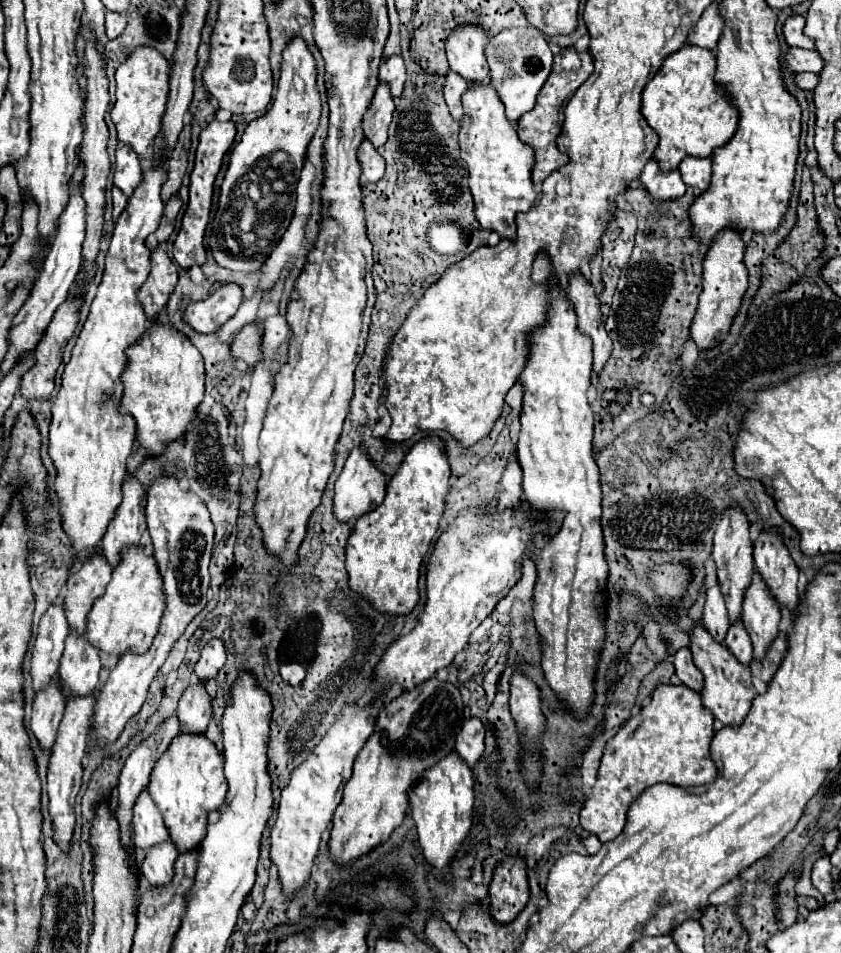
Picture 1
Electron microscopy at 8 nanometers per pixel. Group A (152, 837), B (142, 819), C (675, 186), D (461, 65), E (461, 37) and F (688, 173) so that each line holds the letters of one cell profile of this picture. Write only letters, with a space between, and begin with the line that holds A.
A B
C
D E
F

